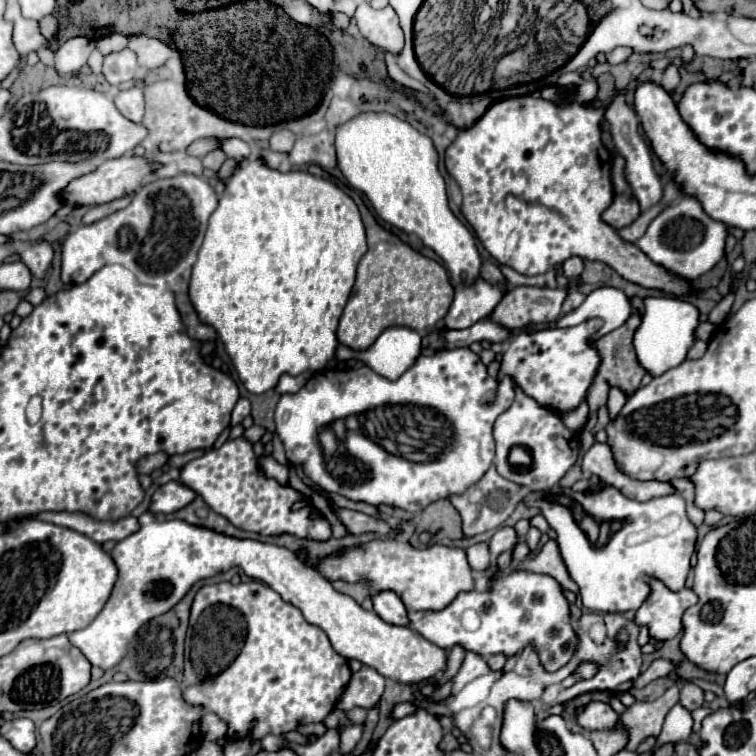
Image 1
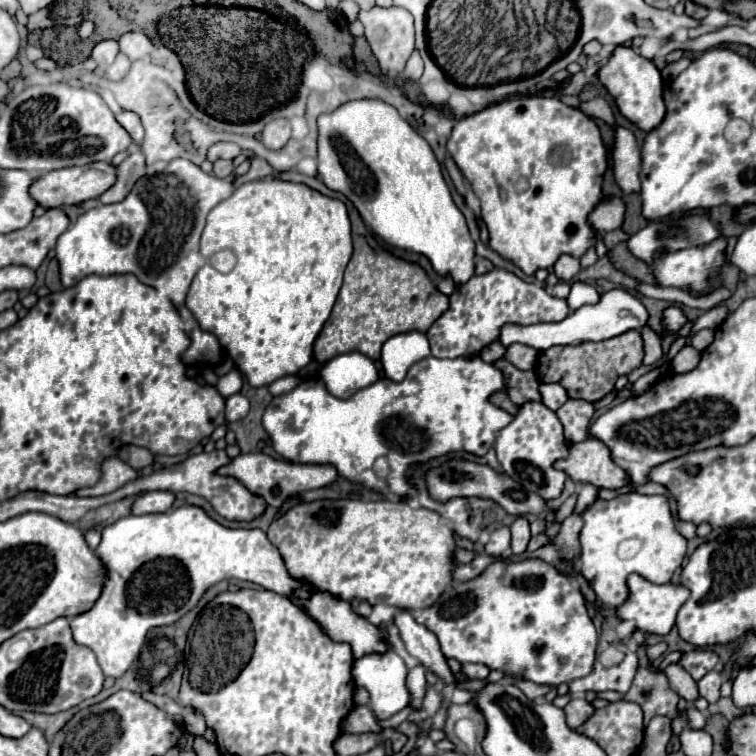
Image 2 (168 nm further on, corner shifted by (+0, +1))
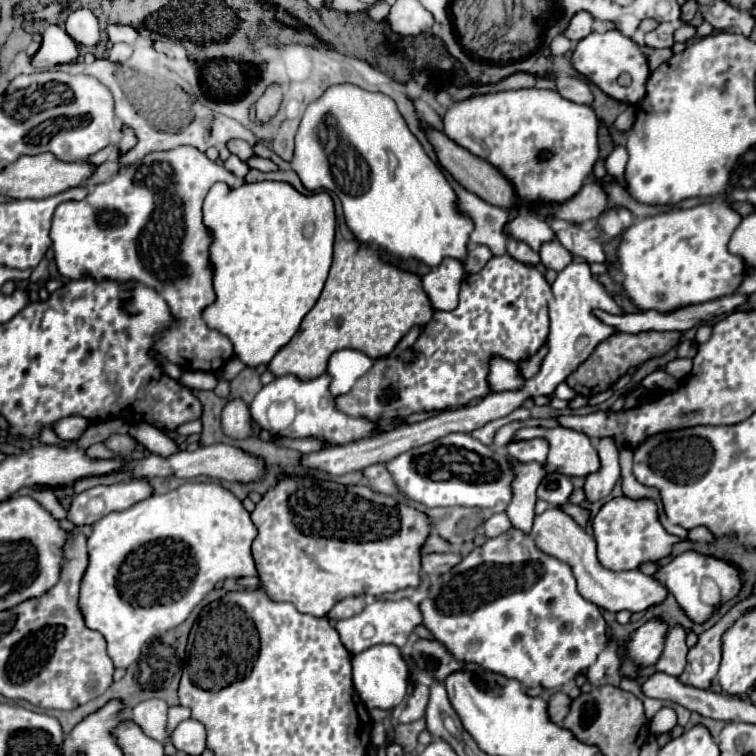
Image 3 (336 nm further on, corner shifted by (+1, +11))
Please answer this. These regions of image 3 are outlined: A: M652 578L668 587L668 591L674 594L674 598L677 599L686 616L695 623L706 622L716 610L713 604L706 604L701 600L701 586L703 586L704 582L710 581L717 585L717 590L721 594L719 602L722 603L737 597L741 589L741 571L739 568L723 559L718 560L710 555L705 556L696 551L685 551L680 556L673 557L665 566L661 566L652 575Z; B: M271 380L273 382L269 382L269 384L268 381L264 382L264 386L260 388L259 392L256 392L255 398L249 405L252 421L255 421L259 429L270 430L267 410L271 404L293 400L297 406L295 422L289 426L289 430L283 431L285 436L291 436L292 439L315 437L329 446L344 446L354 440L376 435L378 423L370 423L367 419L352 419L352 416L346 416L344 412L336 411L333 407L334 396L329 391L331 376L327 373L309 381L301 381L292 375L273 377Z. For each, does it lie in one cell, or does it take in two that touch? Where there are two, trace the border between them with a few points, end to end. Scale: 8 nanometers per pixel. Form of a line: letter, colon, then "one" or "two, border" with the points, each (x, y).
A: one
B: one

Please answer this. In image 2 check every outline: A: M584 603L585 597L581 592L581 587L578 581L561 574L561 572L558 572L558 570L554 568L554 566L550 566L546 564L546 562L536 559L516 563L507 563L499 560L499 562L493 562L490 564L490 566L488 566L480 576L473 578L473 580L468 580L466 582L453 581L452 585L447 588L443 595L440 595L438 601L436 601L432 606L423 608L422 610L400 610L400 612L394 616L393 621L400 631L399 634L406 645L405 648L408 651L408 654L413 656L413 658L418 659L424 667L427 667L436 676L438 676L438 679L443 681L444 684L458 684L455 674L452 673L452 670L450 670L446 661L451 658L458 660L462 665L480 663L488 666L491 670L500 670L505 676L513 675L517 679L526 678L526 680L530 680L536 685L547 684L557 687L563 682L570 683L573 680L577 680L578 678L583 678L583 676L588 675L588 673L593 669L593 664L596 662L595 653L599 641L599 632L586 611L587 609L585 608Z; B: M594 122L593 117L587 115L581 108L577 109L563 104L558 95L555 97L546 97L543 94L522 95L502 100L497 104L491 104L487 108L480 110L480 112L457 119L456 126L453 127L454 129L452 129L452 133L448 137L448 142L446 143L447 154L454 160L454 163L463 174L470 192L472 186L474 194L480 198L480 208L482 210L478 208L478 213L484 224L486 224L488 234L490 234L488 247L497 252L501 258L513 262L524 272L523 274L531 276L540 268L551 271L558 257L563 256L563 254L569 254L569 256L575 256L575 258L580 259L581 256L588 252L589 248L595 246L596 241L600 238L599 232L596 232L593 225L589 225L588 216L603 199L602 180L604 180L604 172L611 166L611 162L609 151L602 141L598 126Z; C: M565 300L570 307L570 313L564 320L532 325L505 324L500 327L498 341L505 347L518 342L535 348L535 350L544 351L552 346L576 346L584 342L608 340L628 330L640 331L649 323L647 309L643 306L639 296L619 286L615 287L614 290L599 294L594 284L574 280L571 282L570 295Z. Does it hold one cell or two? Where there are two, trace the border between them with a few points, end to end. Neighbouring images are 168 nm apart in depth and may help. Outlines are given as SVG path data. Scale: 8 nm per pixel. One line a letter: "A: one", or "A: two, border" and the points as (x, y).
A: two, border (411, 611), (411, 615), (435, 635), (440, 651), (447, 658)
B: one
C: two, border (599, 294), (594, 302), (581, 305), (570, 313)

